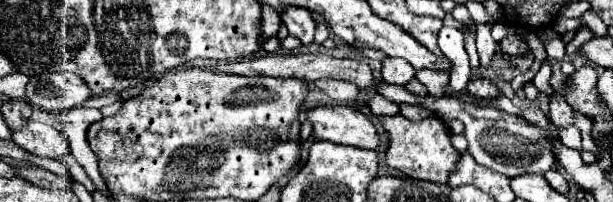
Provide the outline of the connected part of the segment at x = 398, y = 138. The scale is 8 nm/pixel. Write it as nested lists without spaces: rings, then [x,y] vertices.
[[[402,114],[382,116],[380,122],[388,132],[388,150],[384,156],[386,166],[416,180],[446,184],[450,170],[460,158],[460,152],[450,144],[450,128],[446,128],[440,120],[442,118],[438,118],[436,114],[430,114],[430,118],[424,118],[420,122],[410,122]]]

